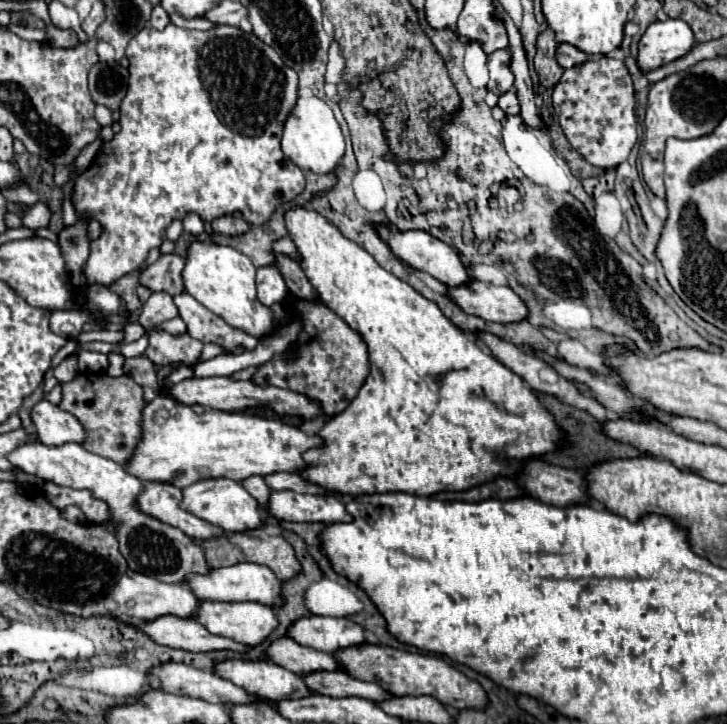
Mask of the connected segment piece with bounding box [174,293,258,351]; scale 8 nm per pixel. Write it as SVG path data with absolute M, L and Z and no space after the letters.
M182 293L182 295L174 297L174 303L180 311L180 317L188 325L190 337L194 337L202 343L220 345L226 351L234 351L236 347L244 347L246 351L252 351L258 345L258 339L254 339L252 335L246 335L244 331L232 329L222 317L208 311L192 295Z

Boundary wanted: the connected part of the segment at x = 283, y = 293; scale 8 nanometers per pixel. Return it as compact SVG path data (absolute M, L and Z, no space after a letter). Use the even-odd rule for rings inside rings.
M276 265L260 267L258 275L256 275L256 285L258 285L258 301L266 303L266 305L284 301L290 293L284 277Z

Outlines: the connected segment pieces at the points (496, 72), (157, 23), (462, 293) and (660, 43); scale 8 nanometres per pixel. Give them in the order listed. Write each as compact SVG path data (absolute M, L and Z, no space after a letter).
M498 49L488 55L488 69L490 69L490 81L488 91L496 95L504 95L514 87L514 73L510 69L512 55L508 49Z
M156 5L156 7L154 7L154 11L152 11L150 25L152 25L154 29L164 29L168 23L170 23L170 17L168 17L168 13L166 13L166 11L164 11L160 5Z
M474 281L470 287L450 289L448 295L470 315L494 323L518 323L528 317L528 305L510 287Z
M682 19L652 23L638 45L638 67L646 73L684 57L696 45L694 33Z

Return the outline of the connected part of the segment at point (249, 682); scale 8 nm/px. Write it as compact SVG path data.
M230 659L218 663L216 673L240 687L248 693L254 693L264 699L302 699L312 695L312 689L304 683L304 679L280 665L266 661L242 661Z

